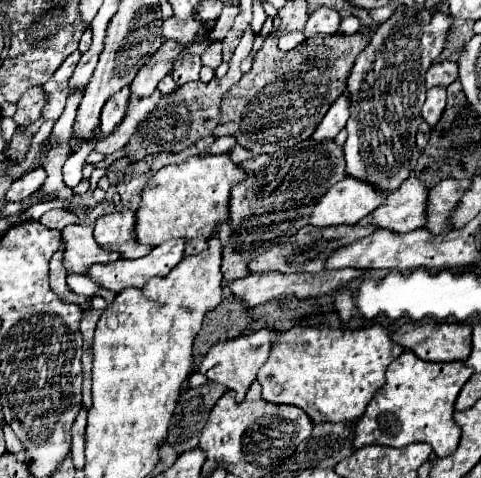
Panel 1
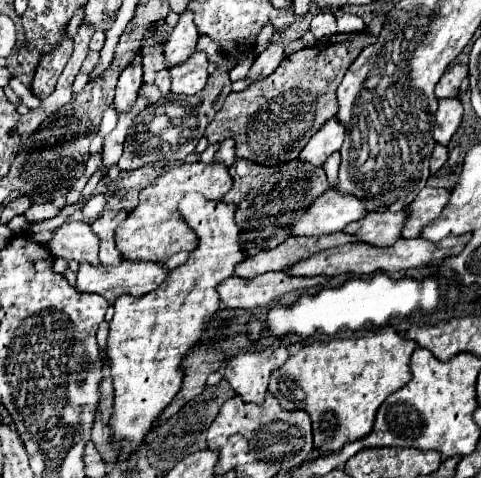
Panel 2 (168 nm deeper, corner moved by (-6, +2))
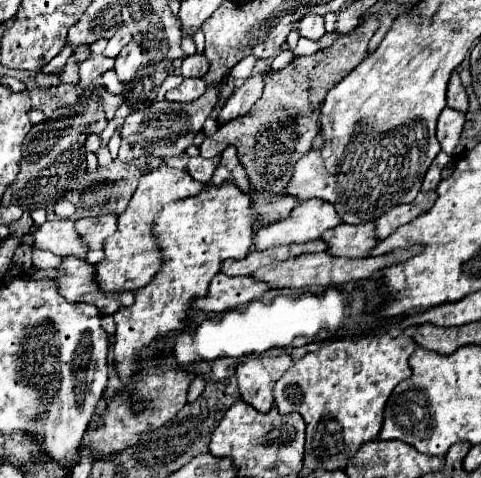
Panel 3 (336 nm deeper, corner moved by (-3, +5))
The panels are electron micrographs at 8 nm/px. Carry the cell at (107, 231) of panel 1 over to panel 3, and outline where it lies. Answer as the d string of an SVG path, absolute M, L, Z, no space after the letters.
M115 215L87 217L87 219L79 219L75 223L77 235L81 235L89 247L85 261L89 261L93 265L99 263L99 259L103 257L103 239L115 233L115 223L117 223Z

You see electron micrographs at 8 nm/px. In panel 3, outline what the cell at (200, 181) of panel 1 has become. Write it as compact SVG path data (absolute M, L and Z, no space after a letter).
M161 167L143 175L125 213L117 217L117 231L103 243L105 257L95 265L95 279L99 289L105 293L113 293L113 291L137 291L145 287L153 279L153 275L161 269L161 251L157 251L157 241L153 239L153 235L149 235L153 219L157 217L157 213L163 209L165 203L193 197L203 187L205 185L195 181L185 169L179 171Z

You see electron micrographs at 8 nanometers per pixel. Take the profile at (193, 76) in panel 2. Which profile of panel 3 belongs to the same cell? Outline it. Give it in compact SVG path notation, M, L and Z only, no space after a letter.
M193 77L191 79L183 79L183 83L177 89L169 91L165 95L165 99L171 101L171 103L191 103L191 101L199 99L205 93L205 87L207 87L207 83L201 77L197 77L197 79L193 79Z

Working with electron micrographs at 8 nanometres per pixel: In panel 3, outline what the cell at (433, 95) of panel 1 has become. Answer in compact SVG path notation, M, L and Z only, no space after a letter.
M445 107L437 121L437 139L447 155L453 155L459 145L459 137L465 125L465 115L461 111Z

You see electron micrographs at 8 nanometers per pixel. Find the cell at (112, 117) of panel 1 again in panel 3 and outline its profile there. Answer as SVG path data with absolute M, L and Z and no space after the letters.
M131 41L129 45L125 45L121 49L121 53L115 59L115 73L117 73L117 77L119 77L121 83L127 83L129 79L133 79L135 71L141 65L141 53L143 51L141 51L141 47L139 47L137 41Z

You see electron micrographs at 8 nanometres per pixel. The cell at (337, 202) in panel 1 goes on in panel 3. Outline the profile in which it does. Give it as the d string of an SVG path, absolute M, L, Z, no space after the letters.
M309 199L299 203L289 217L273 221L267 227L259 227L253 245L257 251L265 251L279 245L307 243L319 239L327 229L337 227L339 223L341 219L333 205L321 199Z

